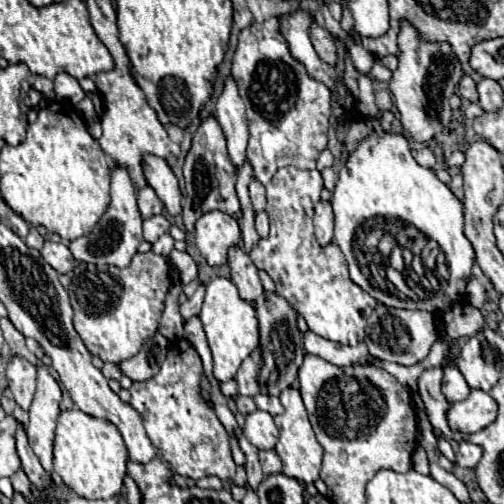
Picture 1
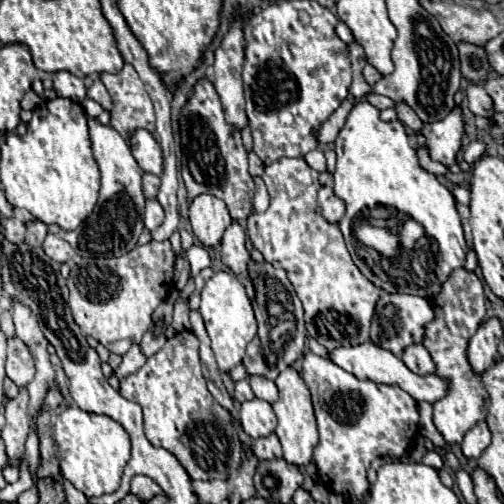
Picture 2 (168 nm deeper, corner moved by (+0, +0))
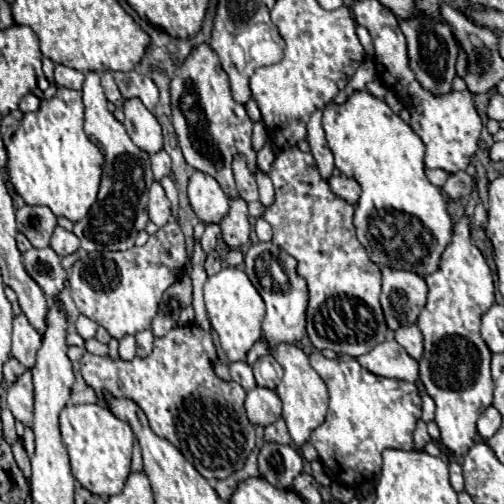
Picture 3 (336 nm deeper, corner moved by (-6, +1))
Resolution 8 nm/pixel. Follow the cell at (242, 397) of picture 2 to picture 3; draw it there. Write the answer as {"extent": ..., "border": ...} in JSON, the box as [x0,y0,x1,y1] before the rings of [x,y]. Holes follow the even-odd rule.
{"extent":[230,361,256,391],"border":[[[240,361],[240,363],[230,363],[230,375],[232,375],[232,381],[236,381],[238,385],[242,385],[246,391],[250,391],[250,389],[256,387],[252,369],[250,369],[244,361]]]}

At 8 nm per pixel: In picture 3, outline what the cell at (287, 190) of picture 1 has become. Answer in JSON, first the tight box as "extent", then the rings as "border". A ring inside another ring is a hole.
{"extent":[262,147,388,357],"border":[[[298,147],[282,151],[276,155],[272,163],[270,179],[276,189],[276,199],[270,209],[262,215],[272,225],[272,243],[278,245],[282,251],[292,255],[298,261],[298,275],[306,279],[310,303],[308,303],[308,317],[306,317],[306,331],[316,349],[332,349],[336,353],[344,353],[350,357],[360,357],[374,345],[382,343],[388,335],[388,327],[380,309],[380,283],[382,275],[378,265],[374,265],[366,249],[358,243],[352,213],[354,207],[340,201],[336,195],[330,193],[328,183],[320,177],[316,169],[316,161],[312,153],[302,153]]]}

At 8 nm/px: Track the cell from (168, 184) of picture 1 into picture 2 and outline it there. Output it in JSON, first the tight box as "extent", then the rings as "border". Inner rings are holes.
{"extent":[128,130,162,176],"border":[[[134,130],[128,146],[144,172],[152,172],[158,176],[162,174],[162,150],[148,130]]]}

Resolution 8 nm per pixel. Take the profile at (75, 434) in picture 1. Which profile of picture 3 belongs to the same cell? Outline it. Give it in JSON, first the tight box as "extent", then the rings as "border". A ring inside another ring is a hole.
{"extent":[60,403,134,497],"border":[[[68,403],[60,413],[60,431],[70,455],[72,475],[84,489],[106,497],[116,495],[124,489],[124,483],[130,475],[130,457],[134,445],[134,433],[128,423],[120,421],[116,415],[112,415],[110,409],[102,405]]]}

